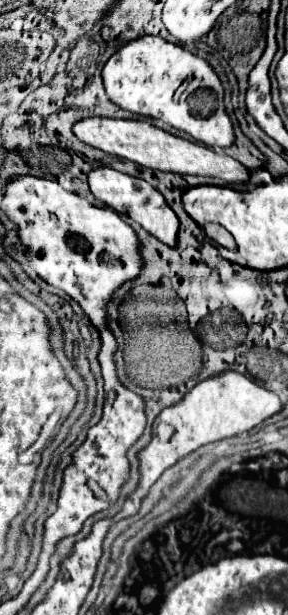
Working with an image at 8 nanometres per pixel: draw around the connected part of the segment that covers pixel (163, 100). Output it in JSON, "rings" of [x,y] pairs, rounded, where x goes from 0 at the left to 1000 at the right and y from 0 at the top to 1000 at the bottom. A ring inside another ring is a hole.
{"rings":[[[490,59],[441,68],[372,98],[358,111],[358,140],[372,159],[427,179],[566,195],[726,241],[788,241],[809,234],[816,221],[774,176],[760,124],[712,98],[601,68],[552,59]]]}

